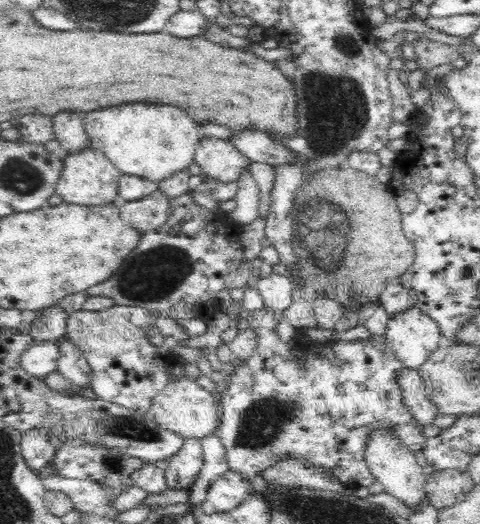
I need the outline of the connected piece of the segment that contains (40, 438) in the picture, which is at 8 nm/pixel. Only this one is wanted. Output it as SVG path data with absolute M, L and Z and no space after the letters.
M31 428L21 432L21 449L28 467L38 475L42 468L51 464L57 448L52 445L46 429Z

